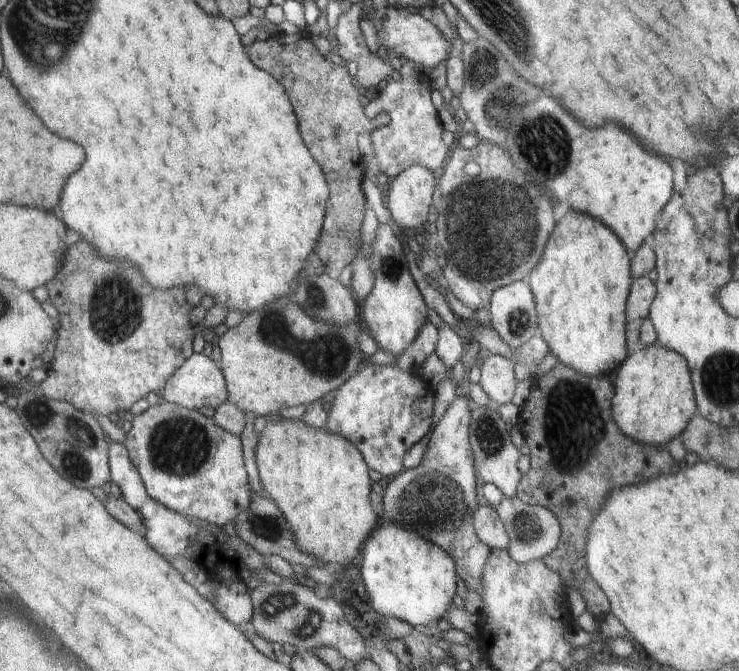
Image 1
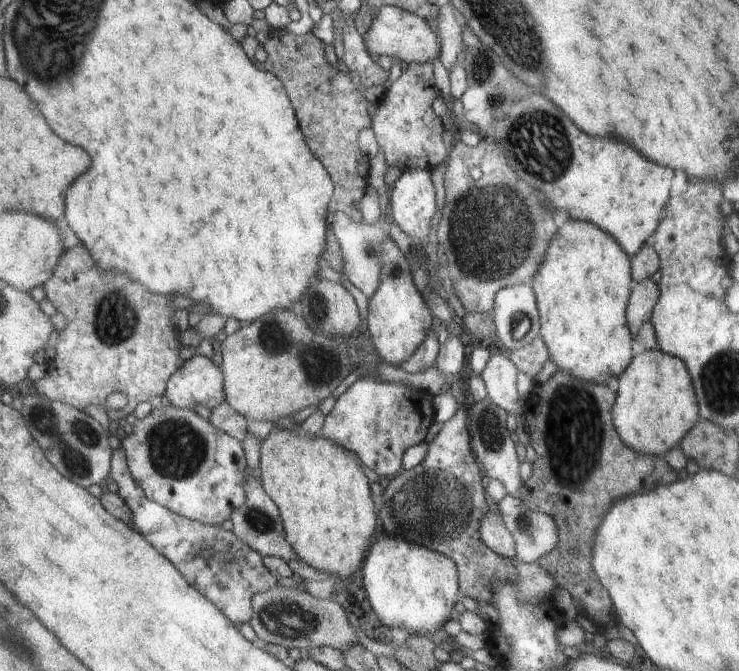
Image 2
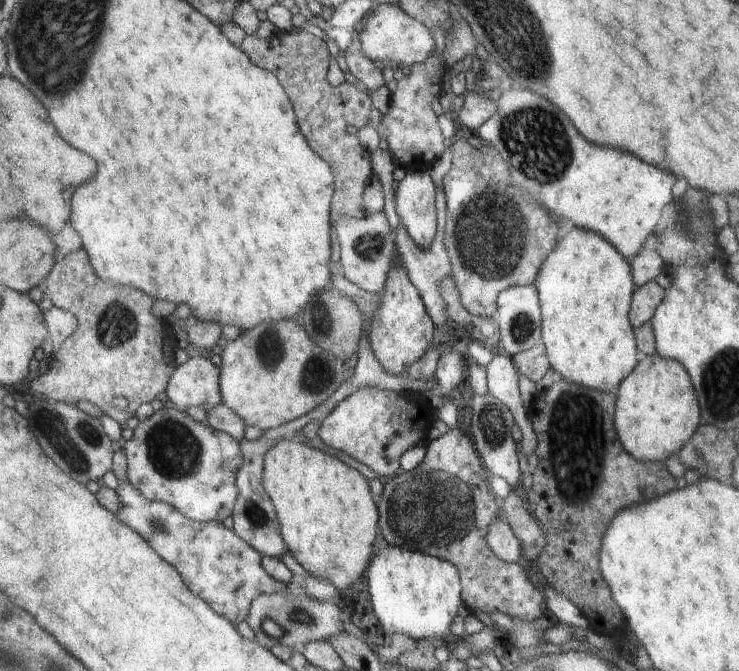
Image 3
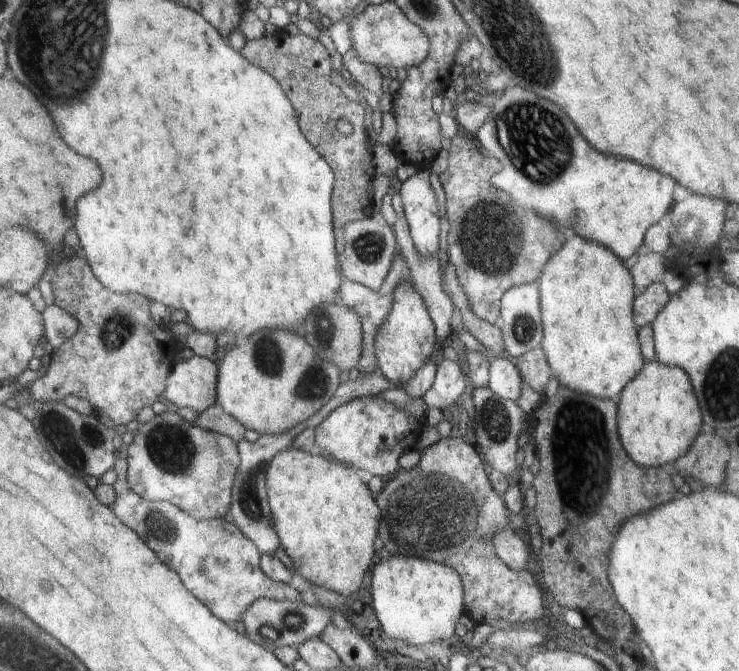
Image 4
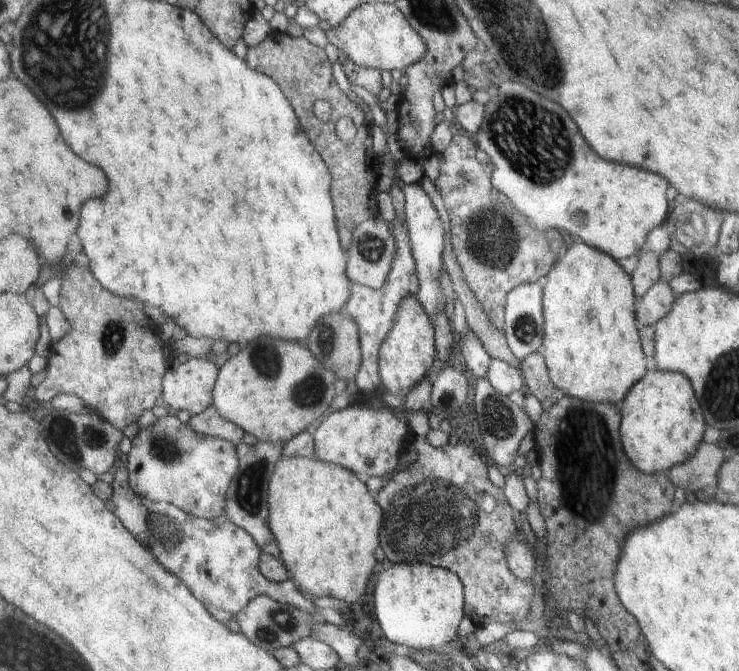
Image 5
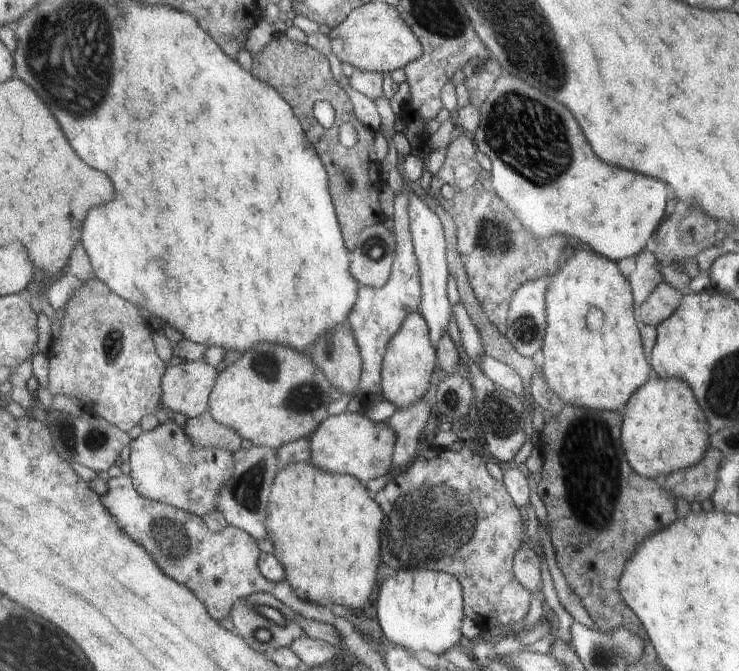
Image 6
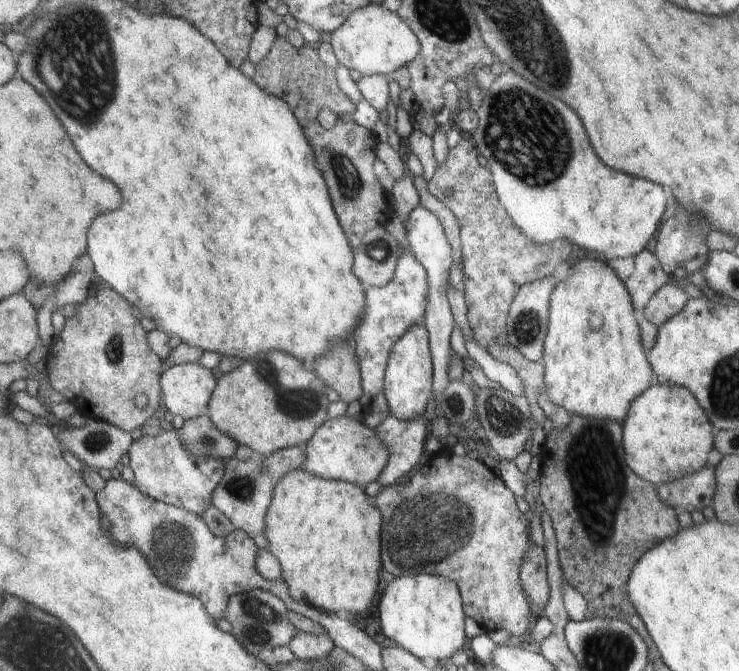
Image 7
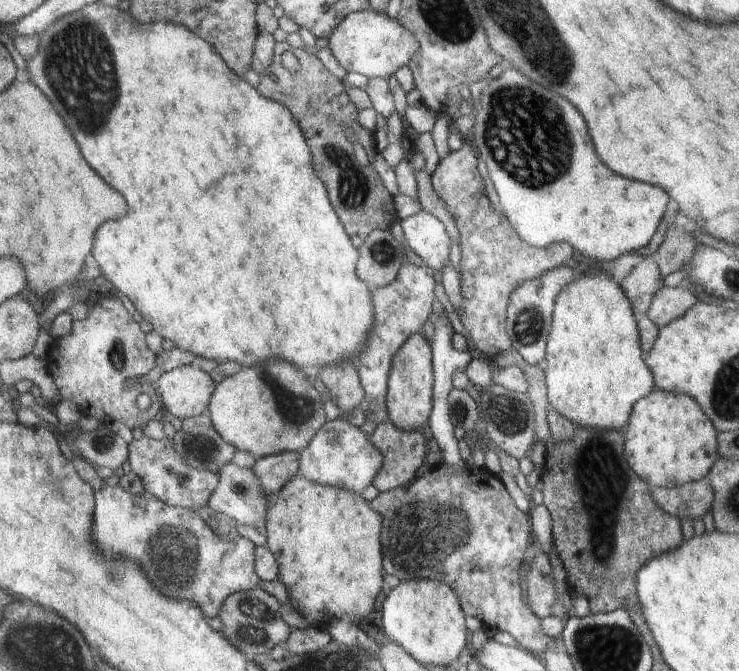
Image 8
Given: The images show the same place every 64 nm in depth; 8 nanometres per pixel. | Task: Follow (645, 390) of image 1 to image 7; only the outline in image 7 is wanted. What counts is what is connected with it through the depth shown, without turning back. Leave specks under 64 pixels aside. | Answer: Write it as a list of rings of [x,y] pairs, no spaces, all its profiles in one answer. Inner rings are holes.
[[[654,377],[652,386],[634,400],[634,408],[630,409],[630,416],[624,420],[625,432],[625,459],[633,471],[642,477],[642,480],[650,481],[650,484],[659,486],[667,482],[674,482],[682,476],[694,474],[702,468],[706,468],[708,452],[712,450],[712,426],[708,424],[709,417],[704,414],[705,409],[697,397],[684,386],[676,384],[660,384]]]

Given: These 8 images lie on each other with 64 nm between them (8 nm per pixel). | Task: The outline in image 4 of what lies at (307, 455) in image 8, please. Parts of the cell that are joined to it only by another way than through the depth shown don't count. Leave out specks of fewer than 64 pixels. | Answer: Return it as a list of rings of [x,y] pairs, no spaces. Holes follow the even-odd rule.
[[[369,396],[354,398],[354,400],[336,408],[313,431],[318,448],[322,448],[322,454],[326,452],[330,455],[327,458],[352,468],[358,468],[368,477],[376,475],[386,480],[400,471],[400,456],[416,444],[418,434],[424,430],[424,422],[426,422],[424,417],[422,420],[414,420],[408,412],[399,410],[392,402],[386,402],[384,398]]]

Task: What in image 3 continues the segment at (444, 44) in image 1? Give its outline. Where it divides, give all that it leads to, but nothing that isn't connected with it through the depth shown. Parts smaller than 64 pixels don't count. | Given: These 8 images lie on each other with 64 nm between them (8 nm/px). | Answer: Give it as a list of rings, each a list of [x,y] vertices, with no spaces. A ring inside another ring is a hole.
[[[398,4],[373,5],[369,17],[359,25],[361,27],[355,30],[355,33],[362,46],[362,54],[372,62],[378,60],[395,68],[407,69],[412,65],[424,63],[435,52],[434,37],[430,29]]]

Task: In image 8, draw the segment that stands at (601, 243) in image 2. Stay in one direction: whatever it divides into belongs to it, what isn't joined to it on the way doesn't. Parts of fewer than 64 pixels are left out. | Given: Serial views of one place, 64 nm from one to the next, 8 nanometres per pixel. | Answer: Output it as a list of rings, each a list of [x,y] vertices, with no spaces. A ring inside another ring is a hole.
[[[601,271],[600,274],[587,275],[562,288],[554,304],[554,332],[550,332],[550,352],[546,352],[548,365],[544,371],[548,402],[560,416],[576,424],[622,428],[624,431],[634,402],[648,396],[656,388],[656,381],[640,350],[637,318],[634,318],[629,297],[619,284]]]

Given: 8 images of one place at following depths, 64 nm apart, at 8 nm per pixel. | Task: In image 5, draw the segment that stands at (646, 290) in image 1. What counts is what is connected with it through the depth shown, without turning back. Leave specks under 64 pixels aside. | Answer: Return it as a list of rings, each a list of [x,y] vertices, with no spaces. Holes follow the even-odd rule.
[[[664,280],[650,286],[642,298],[637,298],[637,317],[640,326],[654,327],[670,312],[677,296],[670,288],[670,284]]]

